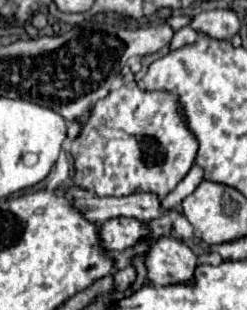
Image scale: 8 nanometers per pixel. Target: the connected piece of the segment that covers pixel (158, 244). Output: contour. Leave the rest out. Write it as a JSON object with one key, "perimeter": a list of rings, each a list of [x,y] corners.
{"perimeter":[[[162,237],[150,243],[146,253],[148,277],[154,285],[194,283],[198,255],[178,239]]]}

